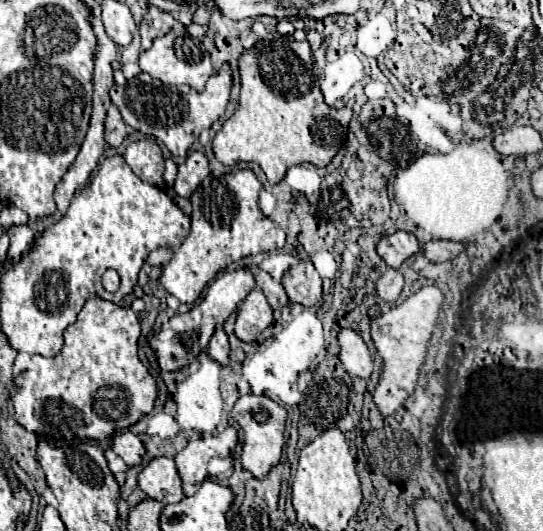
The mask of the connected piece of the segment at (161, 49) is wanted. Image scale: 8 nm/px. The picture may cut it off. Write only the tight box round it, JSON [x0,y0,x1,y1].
[140,23,214,91]

